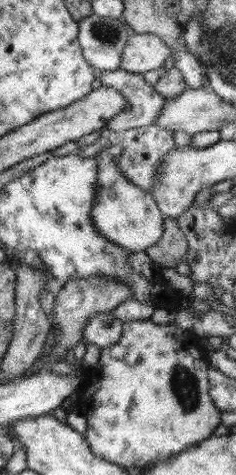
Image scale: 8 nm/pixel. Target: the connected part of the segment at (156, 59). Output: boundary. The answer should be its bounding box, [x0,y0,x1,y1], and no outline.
[120,34,172,75]

